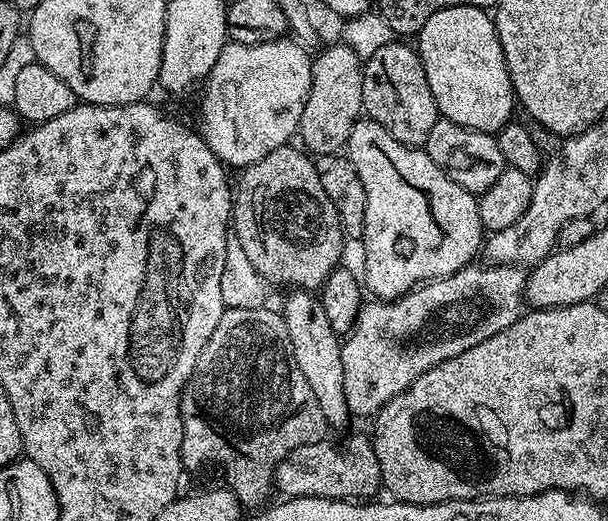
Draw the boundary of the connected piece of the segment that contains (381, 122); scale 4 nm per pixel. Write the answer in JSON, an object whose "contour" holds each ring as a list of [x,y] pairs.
{"contour":[[[393,39],[380,47],[362,66],[362,108],[365,116],[376,122],[392,139],[405,145],[425,146],[428,131],[440,119],[436,99],[432,99],[432,87],[428,87],[428,75],[424,75],[422,60],[413,44],[401,45]]]}

